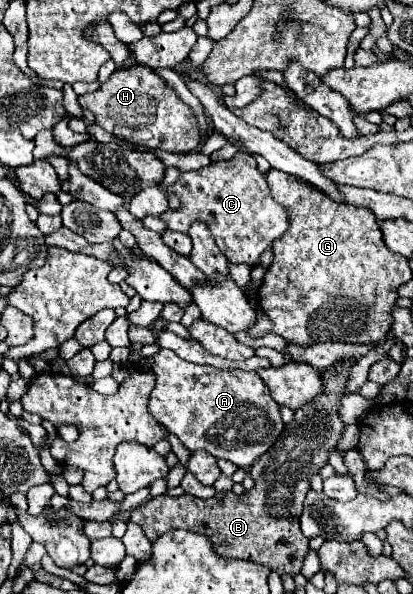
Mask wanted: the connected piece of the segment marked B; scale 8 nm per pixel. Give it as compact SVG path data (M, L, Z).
M355 360L337 362L321 374L325 394L297 410L295 418L283 428L277 442L253 464L253 490L247 490L241 496L233 492L217 492L207 500L191 494L183 494L179 498L161 494L133 508L129 522L141 526L151 542L173 528L185 528L209 536L215 550L227 558L251 560L277 574L299 574L309 550L309 538L299 530L299 514L309 490L309 478L327 464L327 454L335 448L345 426L337 414L337 400L345 394L345 376L351 364L355 364Z

